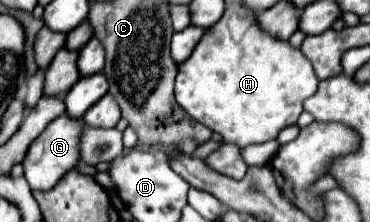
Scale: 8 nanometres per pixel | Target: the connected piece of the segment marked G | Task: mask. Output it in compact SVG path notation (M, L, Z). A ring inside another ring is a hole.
M62 114L56 120L52 120L48 128L30 144L22 164L24 164L24 176L32 190L42 190L42 192L52 190L66 172L70 172L80 164L80 136L84 128L86 128L84 120Z

